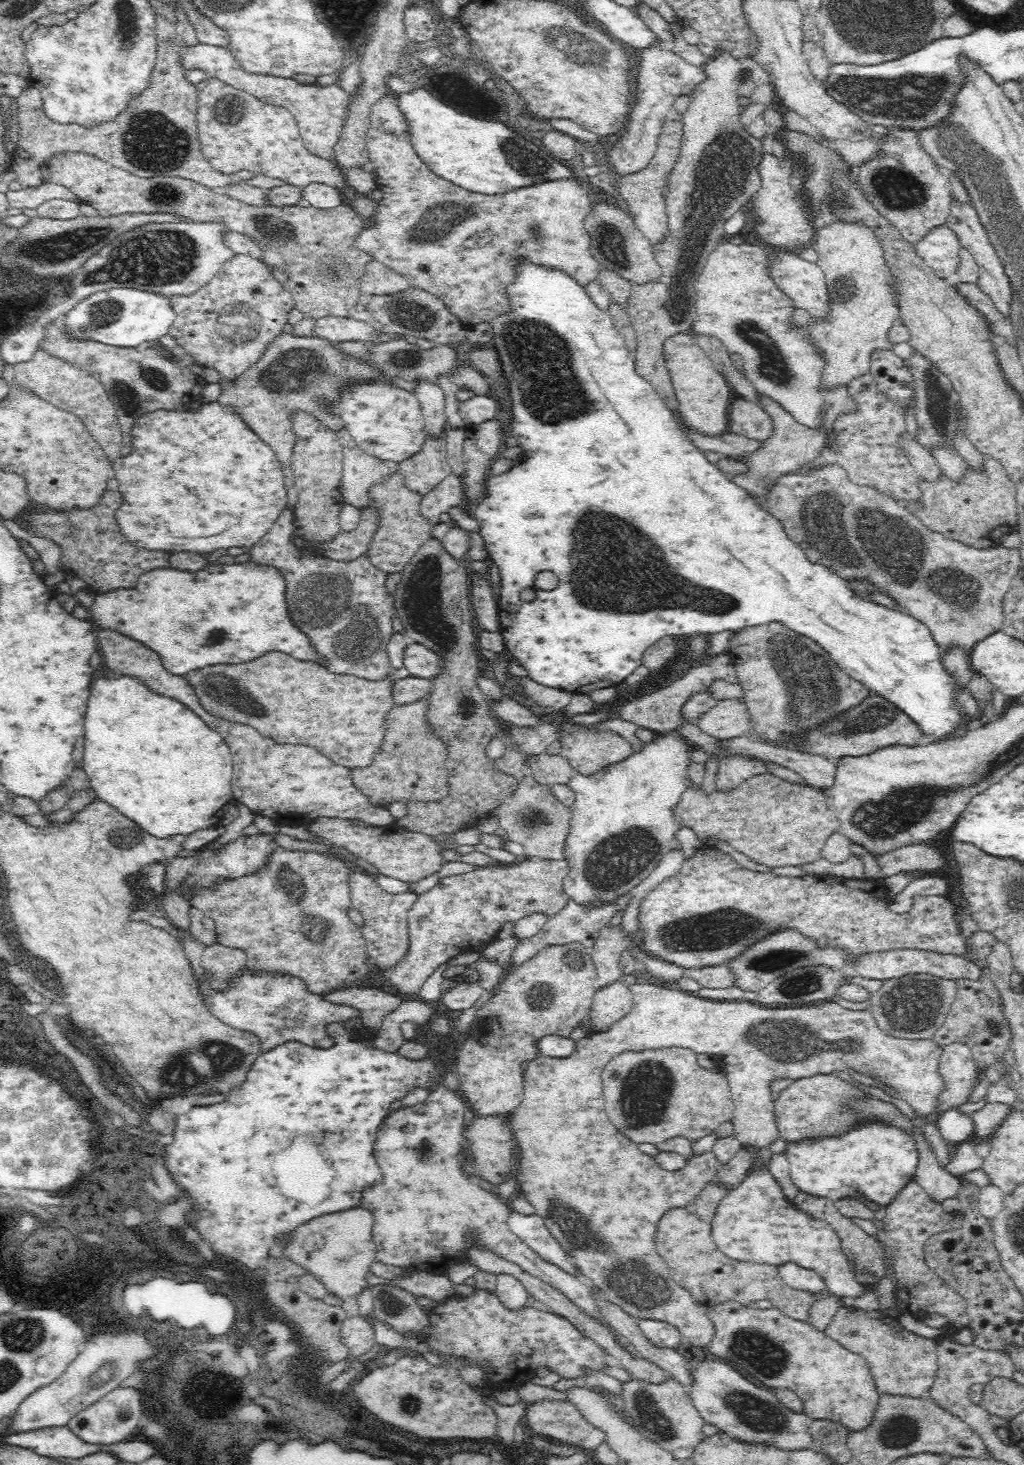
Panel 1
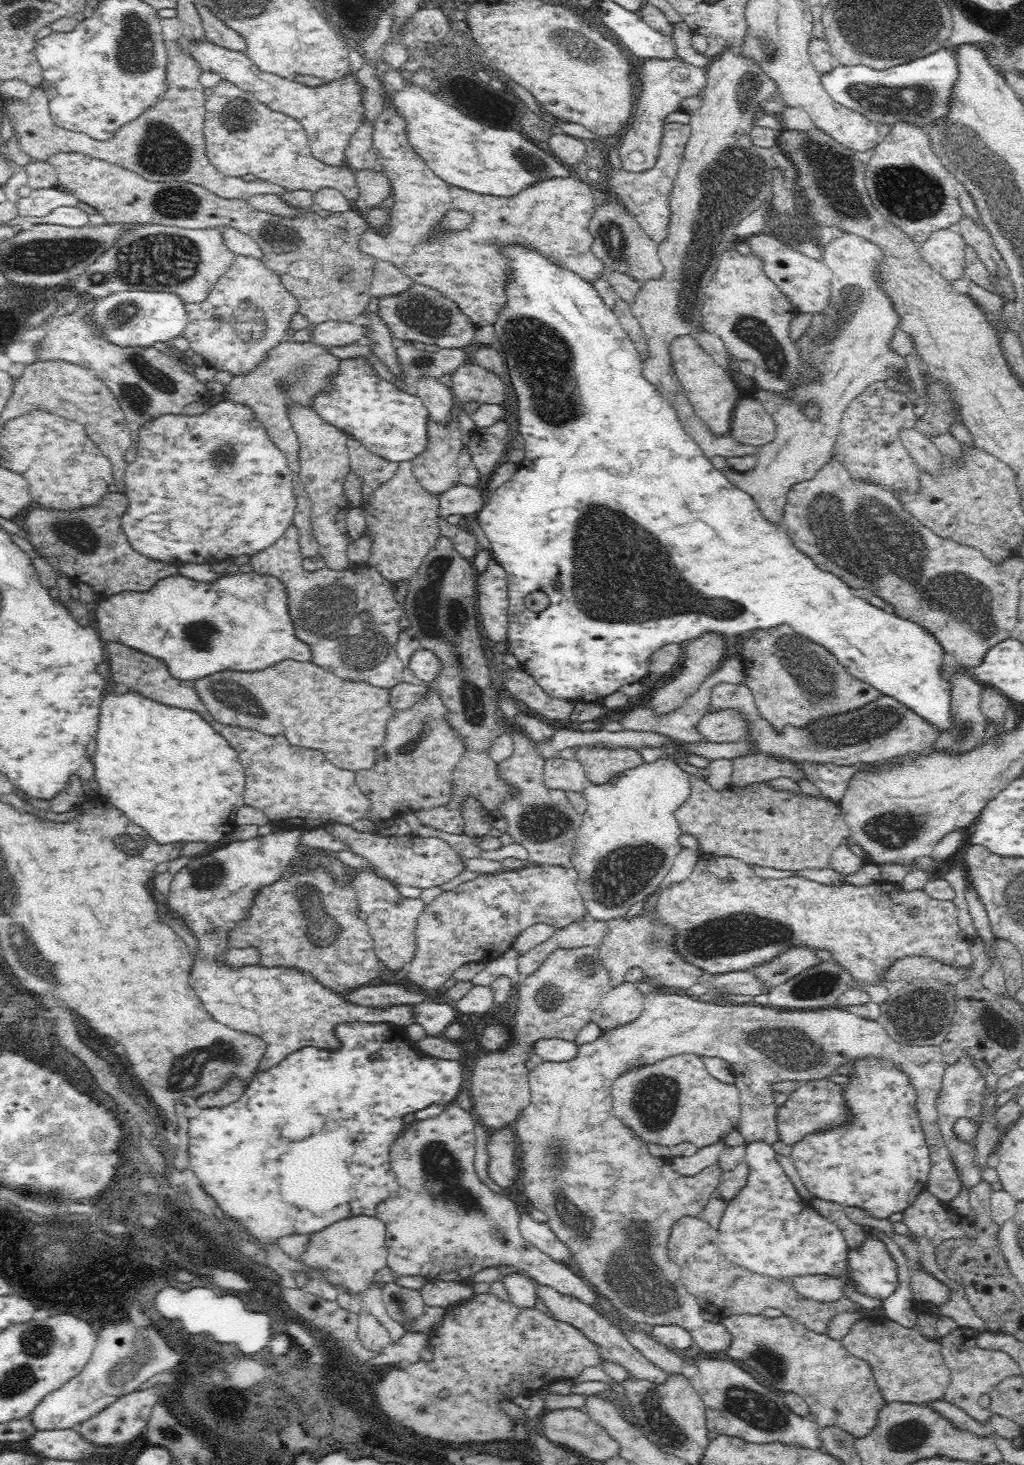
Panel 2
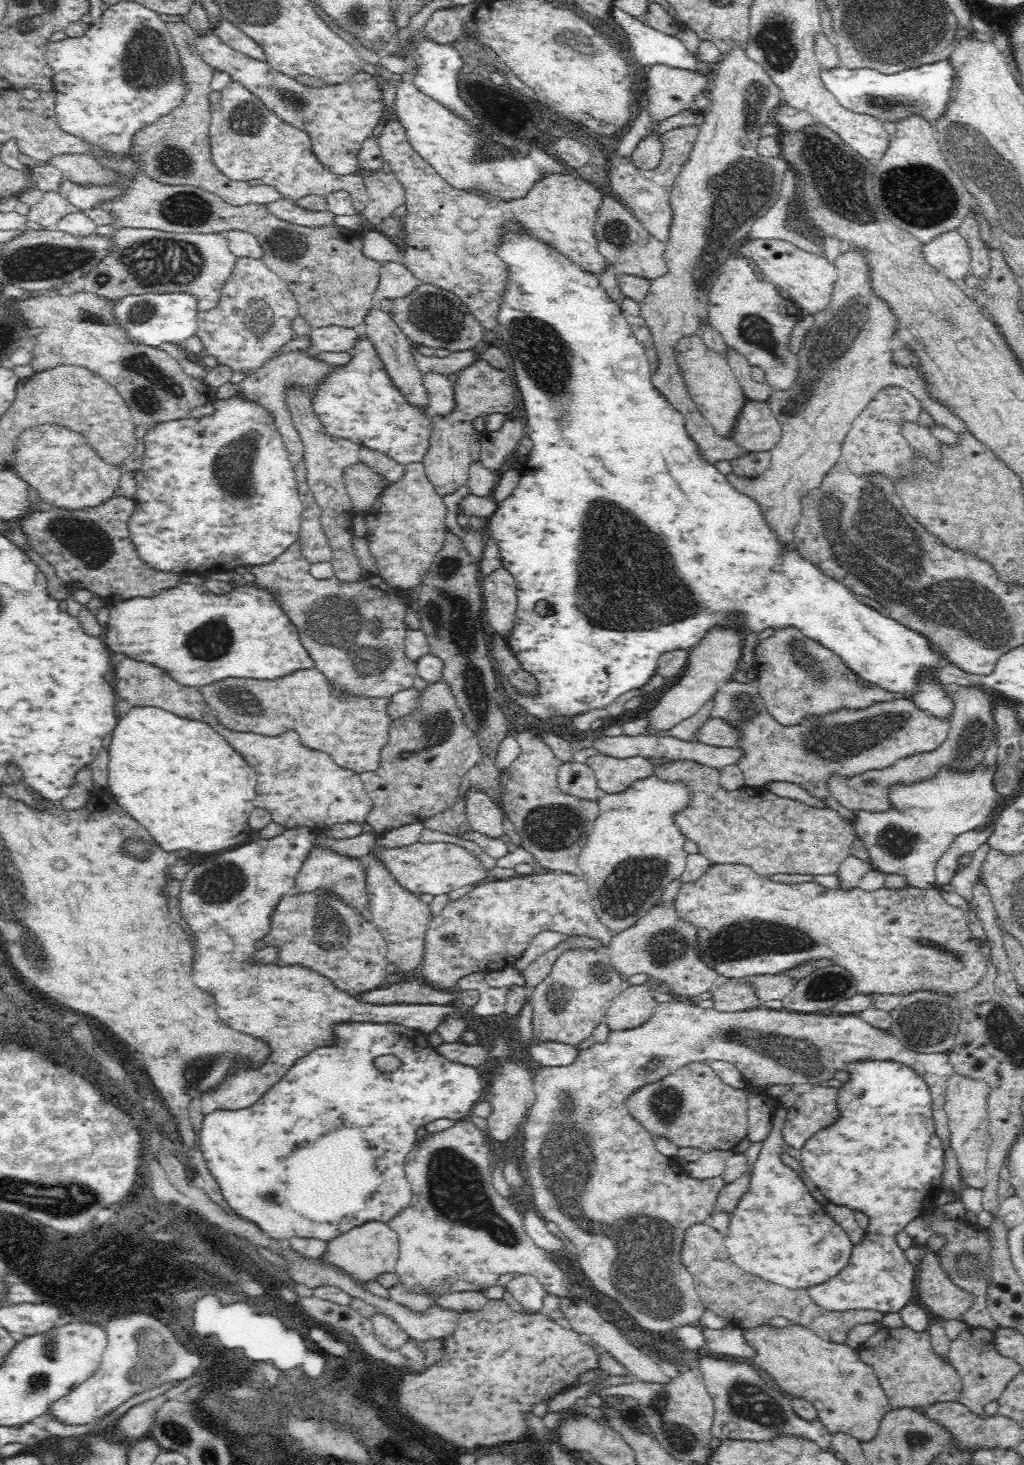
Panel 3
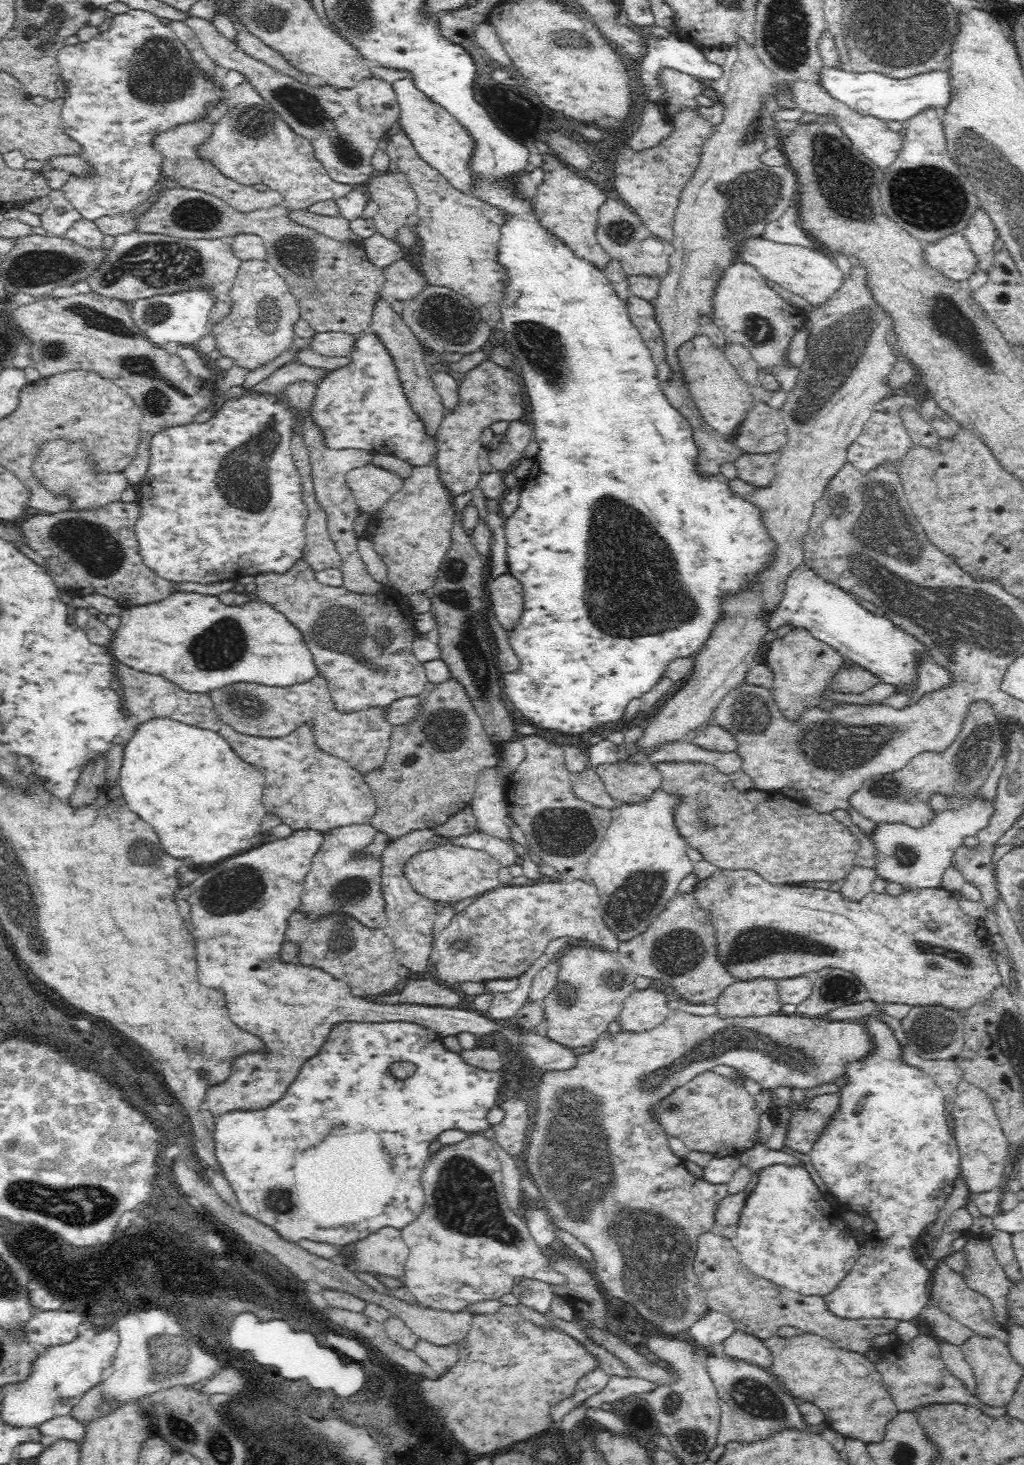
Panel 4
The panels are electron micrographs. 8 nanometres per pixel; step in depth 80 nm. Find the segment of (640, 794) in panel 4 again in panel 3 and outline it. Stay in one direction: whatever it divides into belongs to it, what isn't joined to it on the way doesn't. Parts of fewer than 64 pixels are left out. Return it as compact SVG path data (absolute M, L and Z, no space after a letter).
M594 753L585 758L592 769L598 789L604 793L622 792L634 779L654 773L653 762L640 755L614 758L603 753Z

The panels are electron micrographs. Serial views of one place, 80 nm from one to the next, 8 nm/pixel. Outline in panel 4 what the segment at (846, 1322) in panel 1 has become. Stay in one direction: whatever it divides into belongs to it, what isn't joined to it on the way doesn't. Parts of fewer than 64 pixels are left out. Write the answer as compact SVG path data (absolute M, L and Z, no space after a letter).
M927 1331L910 1338L908 1342L900 1340L894 1348L874 1351L876 1360L868 1357L872 1366L879 1372L883 1385L890 1393L894 1406L900 1411L912 1412L919 1407L932 1403L975 1404L976 1398L970 1395L968 1388L960 1378L956 1378L943 1363L939 1355L938 1339Z

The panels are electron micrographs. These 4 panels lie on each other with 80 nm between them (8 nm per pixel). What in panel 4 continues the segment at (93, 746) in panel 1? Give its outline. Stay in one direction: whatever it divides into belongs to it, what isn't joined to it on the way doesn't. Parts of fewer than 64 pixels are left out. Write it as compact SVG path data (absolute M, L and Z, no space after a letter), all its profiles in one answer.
M153 715L137 720L132 734L122 744L122 768L115 784L122 798L158 836L158 846L170 856L189 860L195 866L210 866L223 858L266 842L261 829L262 818L269 813L263 806L264 777L246 762L216 731L189 726L168 716Z

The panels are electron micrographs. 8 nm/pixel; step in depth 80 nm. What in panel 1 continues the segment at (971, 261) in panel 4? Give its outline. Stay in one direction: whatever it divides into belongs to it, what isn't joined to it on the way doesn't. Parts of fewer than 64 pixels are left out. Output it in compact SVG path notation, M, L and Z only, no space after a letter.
M946 225L937 226L914 246L915 253L939 277L948 278L958 270L962 247L956 234Z

